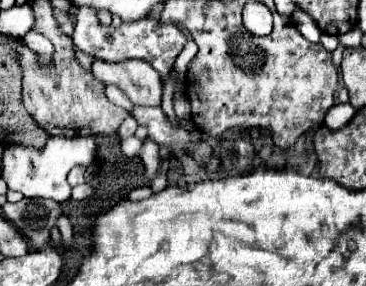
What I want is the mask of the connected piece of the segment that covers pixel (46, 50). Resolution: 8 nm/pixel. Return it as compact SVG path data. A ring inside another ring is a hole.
M32 30L32 34L28 34L28 38L24 38L24 44L28 48L32 48L40 56L40 62L42 64L48 64L50 62L50 56L54 52L54 46L52 46L52 42L44 34Z

